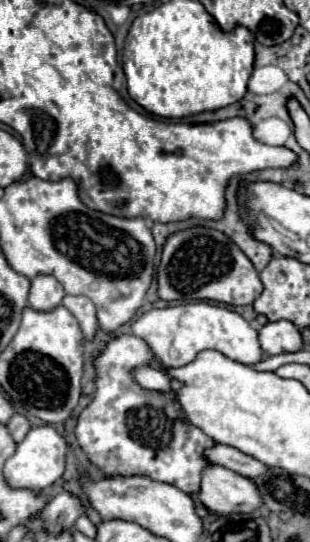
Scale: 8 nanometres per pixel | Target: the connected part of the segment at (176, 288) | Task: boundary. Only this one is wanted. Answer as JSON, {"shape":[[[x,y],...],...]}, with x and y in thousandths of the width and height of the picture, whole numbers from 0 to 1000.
{"shape":[[[629,417],[629,421],[577,424],[577,428],[558,428],[552,435],[539,435],[539,443],[526,450],[526,465],[519,465],[519,483],[506,491],[506,542],[513,542],[513,550],[603,554],[603,557],[694,554],[694,557],[719,557],[739,565],[790,565],[790,561],[816,561],[816,554],[842,542],[842,535],[848,535],[848,524],[842,524],[835,506],[816,494],[810,480],[719,428]]]}

